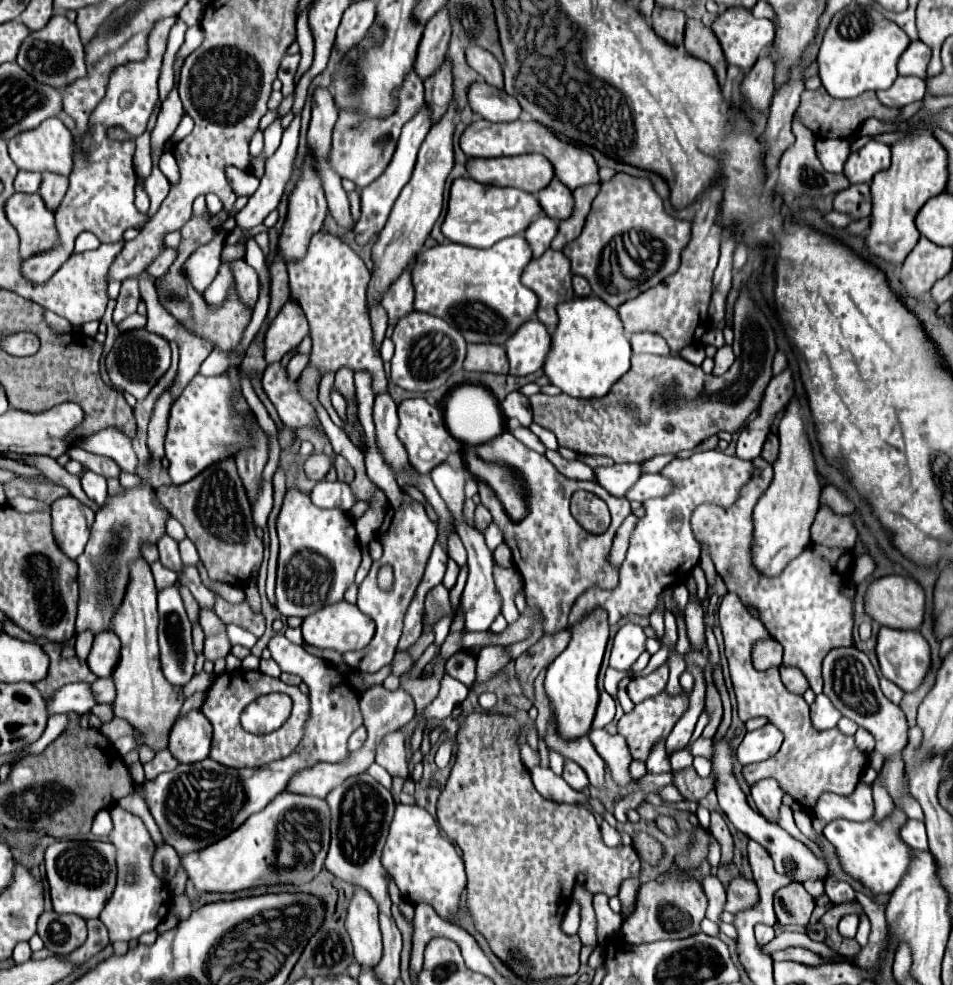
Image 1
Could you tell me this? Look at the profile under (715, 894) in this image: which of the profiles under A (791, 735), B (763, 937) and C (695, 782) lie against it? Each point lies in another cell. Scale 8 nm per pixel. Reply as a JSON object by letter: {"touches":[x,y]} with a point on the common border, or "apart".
{"A":"apart","B":"apart","C":"apart"}

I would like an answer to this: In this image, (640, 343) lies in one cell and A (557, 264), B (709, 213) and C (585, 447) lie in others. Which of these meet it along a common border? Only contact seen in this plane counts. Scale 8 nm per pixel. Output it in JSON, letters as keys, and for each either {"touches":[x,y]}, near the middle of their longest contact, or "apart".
{"A":"apart","B":{"touches":[655,334]},"C":{"touches":[652,353]}}

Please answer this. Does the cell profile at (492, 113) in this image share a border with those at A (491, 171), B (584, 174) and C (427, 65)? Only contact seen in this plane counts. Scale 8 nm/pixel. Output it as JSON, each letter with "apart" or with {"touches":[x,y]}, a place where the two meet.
{"A":"apart","B":{"touches":[495,122]},"C":"apart"}

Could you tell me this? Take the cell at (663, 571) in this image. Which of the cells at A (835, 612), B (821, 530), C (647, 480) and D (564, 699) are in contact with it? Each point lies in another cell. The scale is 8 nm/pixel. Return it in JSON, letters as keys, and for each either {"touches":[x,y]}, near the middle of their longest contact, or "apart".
{"A":{"touches":[717,505]},"B":"apart","C":{"touches":[667,493]},"D":{"touches":[591,611]}}

